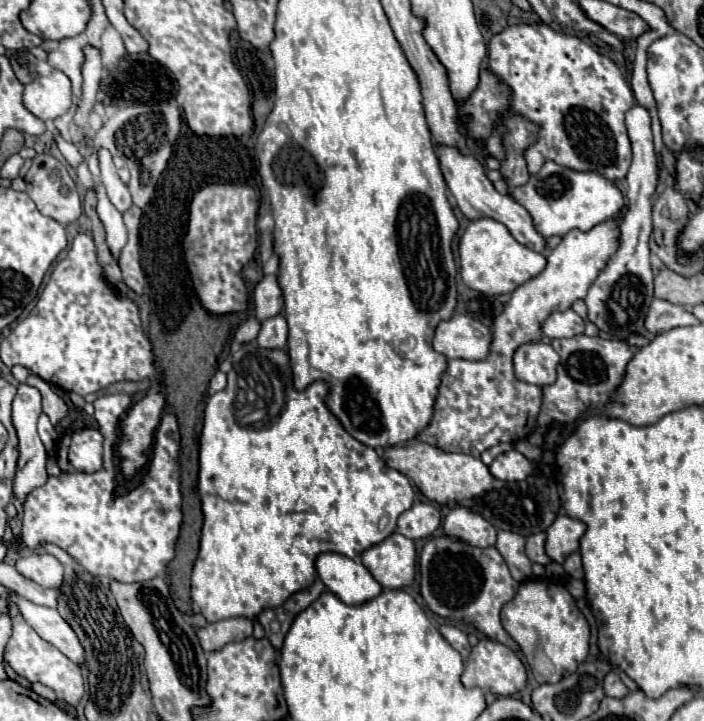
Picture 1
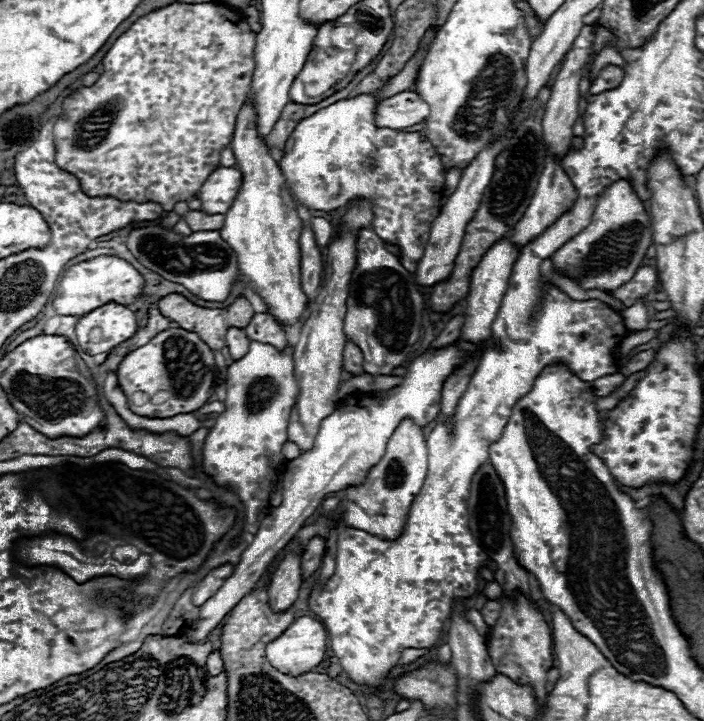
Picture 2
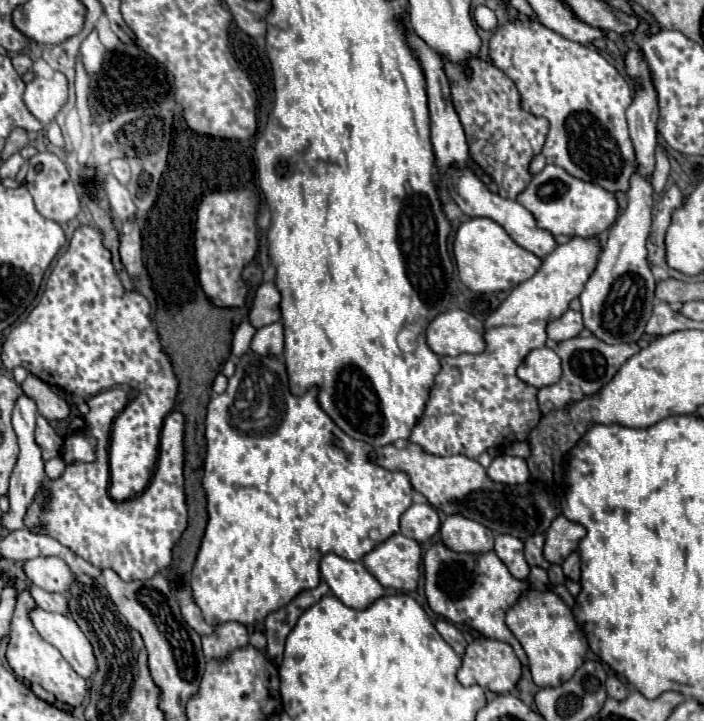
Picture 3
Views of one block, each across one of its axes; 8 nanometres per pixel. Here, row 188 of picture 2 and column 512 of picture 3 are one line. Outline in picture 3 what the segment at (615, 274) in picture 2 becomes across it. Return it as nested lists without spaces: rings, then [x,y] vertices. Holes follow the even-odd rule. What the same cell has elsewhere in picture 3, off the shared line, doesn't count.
[[[528,588],[518,598],[518,602],[506,612],[506,626],[522,644],[528,656],[532,678],[540,688],[558,686],[560,682],[566,682],[568,678],[572,678],[576,668],[586,658],[586,650],[588,650],[586,632],[576,622],[572,608],[552,590],[540,592],[540,590]]]

